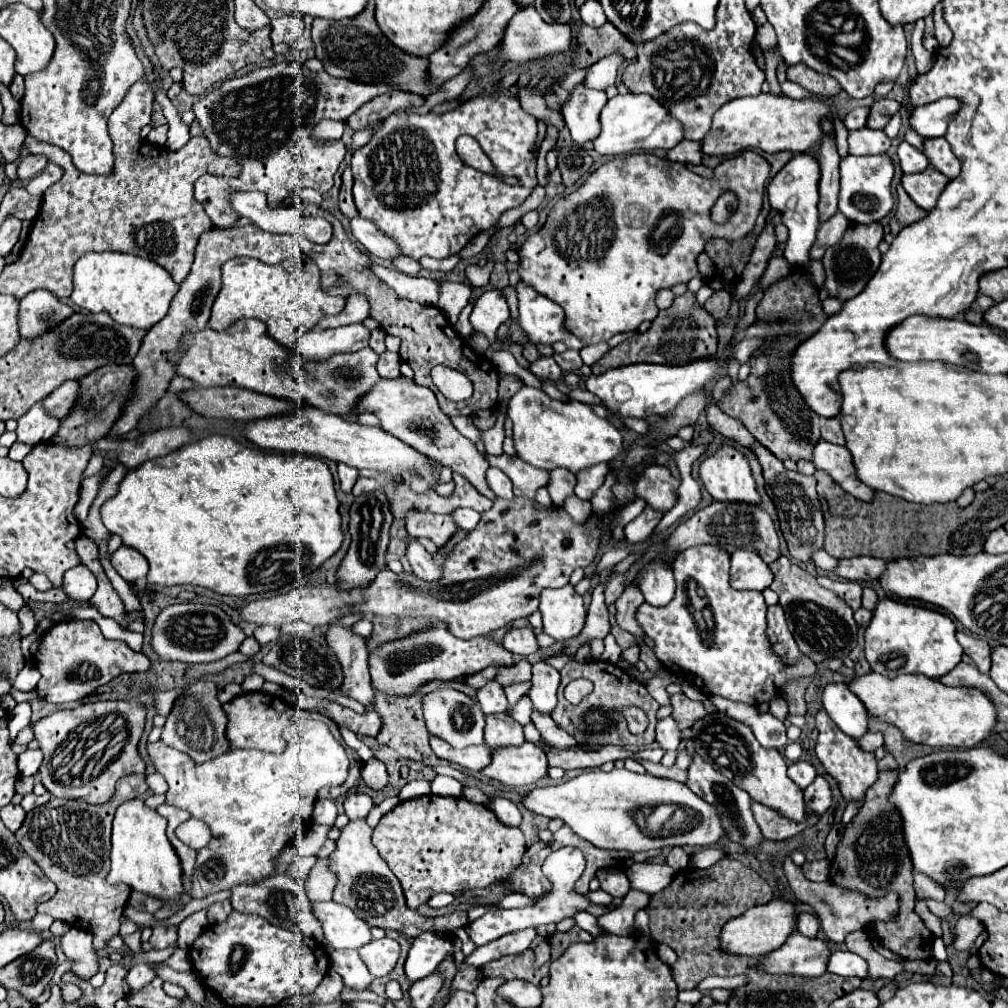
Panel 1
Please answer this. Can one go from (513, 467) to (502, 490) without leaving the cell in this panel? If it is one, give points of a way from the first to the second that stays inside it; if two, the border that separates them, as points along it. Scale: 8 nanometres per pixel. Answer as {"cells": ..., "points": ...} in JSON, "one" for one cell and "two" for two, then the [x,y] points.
{"cells":"two","points":[[490,466],[496,466],[497,468],[500,468],[511,479],[511,482],[513,483],[514,496]]}

